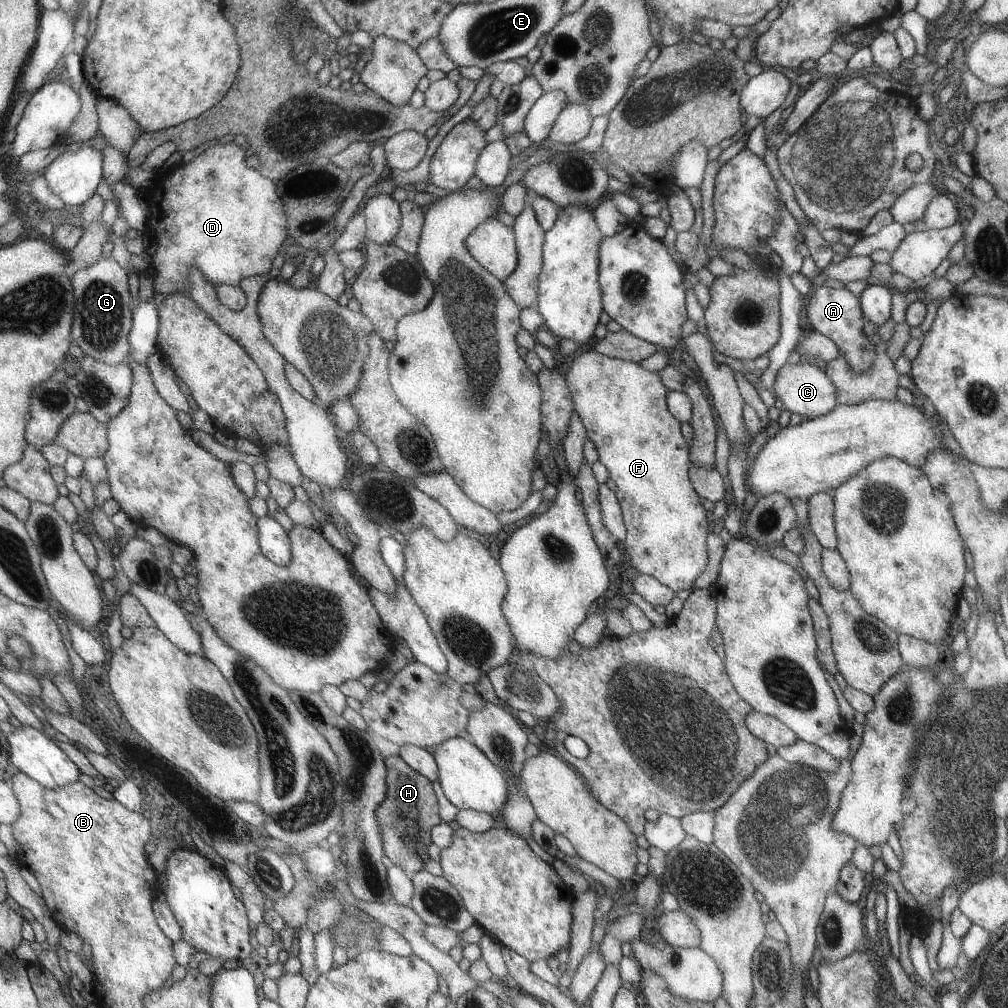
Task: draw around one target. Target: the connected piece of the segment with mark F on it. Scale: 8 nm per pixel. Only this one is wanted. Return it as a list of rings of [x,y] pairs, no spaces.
[[[580,349],[569,359],[568,371],[564,378],[570,393],[573,396],[576,416],[586,428],[586,438],[594,444],[595,450],[598,454],[598,461],[607,469],[611,480],[615,483],[615,490],[613,492],[615,493],[622,512],[622,521],[624,522],[626,530],[623,544],[625,552],[627,552],[627,556],[629,557],[630,564],[636,568],[637,572],[652,576],[667,588],[672,589],[674,593],[689,588],[693,590],[692,586],[694,580],[700,572],[703,572],[703,569],[707,564],[706,538],[709,534],[709,528],[707,528],[705,510],[703,510],[703,506],[701,506],[702,498],[699,498],[695,491],[693,491],[691,482],[689,482],[689,474],[687,474],[687,472],[689,472],[689,463],[691,461],[688,443],[685,442],[679,431],[681,422],[669,412],[667,405],[667,394],[669,390],[660,381],[659,373],[657,371],[644,369],[641,365],[634,363],[633,361],[608,357],[596,353],[593,350],[587,350],[587,352],[585,352],[583,349]]]

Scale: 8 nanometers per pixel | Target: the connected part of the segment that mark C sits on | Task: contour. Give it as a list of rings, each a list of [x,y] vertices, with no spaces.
[[[798,362],[793,365],[785,363],[776,372],[776,377],[774,379],[773,387],[770,388],[770,390],[772,390],[775,396],[780,398],[786,410],[789,410],[791,413],[799,414],[803,420],[827,415],[828,412],[832,410],[833,406],[835,406],[835,398],[838,398],[837,388],[835,388],[833,381],[829,376],[825,376],[818,367],[815,368],[815,366],[811,366],[811,363],[801,364]]]

